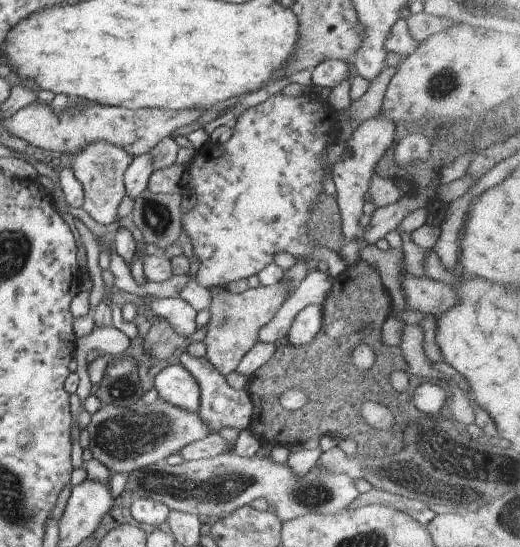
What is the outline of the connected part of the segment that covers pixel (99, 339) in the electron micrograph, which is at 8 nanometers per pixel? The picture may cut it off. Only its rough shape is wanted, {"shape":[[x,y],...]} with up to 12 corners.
{"shape":[[113,326],[94,328],[75,340],[73,359],[81,400],[91,382],[85,357],[90,351],[119,358],[132,341]]}

